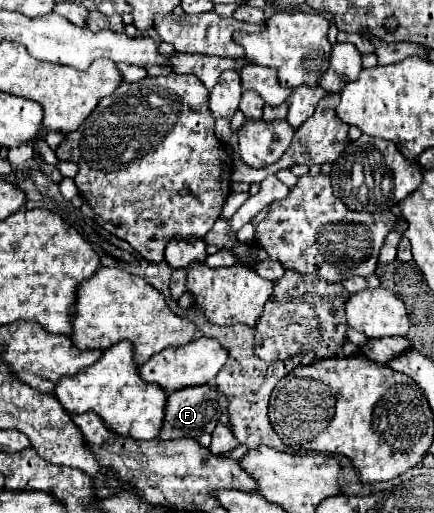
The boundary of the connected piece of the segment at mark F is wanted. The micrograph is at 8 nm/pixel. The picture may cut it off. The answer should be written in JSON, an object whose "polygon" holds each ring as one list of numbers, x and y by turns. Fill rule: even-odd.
{"polygon":[[188,386,168,396,166,404,166,416,164,426,160,432,162,440,174,440,174,438,200,438,204,432,212,432,218,424,220,416,228,408,228,398,220,390,212,386]]}

